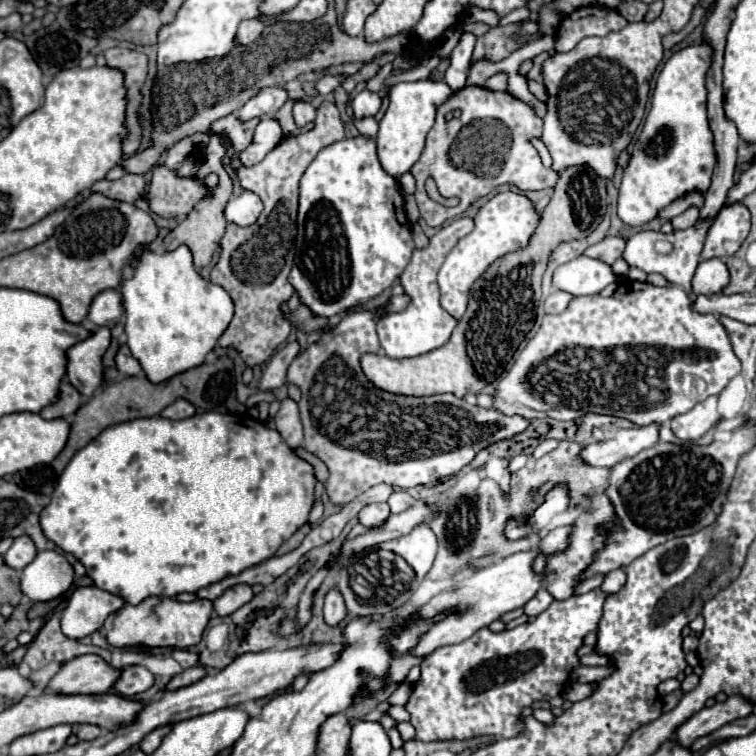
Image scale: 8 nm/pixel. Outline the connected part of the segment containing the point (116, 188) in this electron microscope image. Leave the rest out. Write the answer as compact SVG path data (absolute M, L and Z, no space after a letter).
M125 173L121 179L117 181L97 181L91 191L101 191L107 197L113 197L117 201L125 201L125 203L135 203L143 193L145 193L147 181L145 177L137 177L131 173Z

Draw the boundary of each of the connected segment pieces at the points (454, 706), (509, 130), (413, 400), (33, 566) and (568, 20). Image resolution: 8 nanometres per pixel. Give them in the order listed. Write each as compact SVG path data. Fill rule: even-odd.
M597 587L585 595L553 601L533 621L515 629L495 633L485 627L463 643L433 651L421 663L421 677L405 705L417 731L415 739L469 739L477 735L509 739L521 735L525 731L521 711L535 701L551 701L569 687L571 673L581 665L577 651L583 647L583 637L597 631L605 599L607 593Z
M463 87L455 91L449 101L437 109L437 119L427 135L425 151L411 167L417 179L415 199L419 211L429 227L441 227L445 221L459 217L471 203L489 195L499 185L517 185L523 191L547 189L557 183L557 173L545 169L537 149L531 145L533 137L541 137L543 121L533 109L509 93L491 91L485 87ZM449 113L457 113L459 119L447 121ZM433 177L443 197L459 197L461 203L453 209L435 203L425 193L425 179Z
M401 293L391 295L383 305L375 309L349 313L337 327L323 333L317 343L311 343L303 353L299 353L289 367L287 383L295 383L301 389L299 411L305 427L303 447L317 455L329 467L331 475L325 483L325 489L333 505L343 507L357 495L379 483L387 483L395 489L431 485L441 477L459 473L465 465L473 461L473 457L481 449L497 441L511 439L531 425L531 419L525 419L521 415L505 415L497 409L483 409L451 393L431 397L401 397L377 389L363 375L359 359L363 353L379 353L379 337L375 331L377 321L387 315L401 313L407 305L409 295Z
M39 551L21 571L21 591L31 601L51 601L73 585L73 567L57 551Z
M591 5L585 9L577 9L567 15L557 31L555 51L573 49L583 37L591 35L607 35L611 31L619 31L627 25L627 21L615 11L601 5Z

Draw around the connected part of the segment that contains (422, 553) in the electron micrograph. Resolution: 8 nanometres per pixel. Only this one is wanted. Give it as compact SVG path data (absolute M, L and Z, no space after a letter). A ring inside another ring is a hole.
M419 525L411 533L387 541L379 545L381 549L389 549L397 555L401 555L415 571L415 583L421 583L425 575L431 571L435 555L437 555L437 539L435 533L429 529L429 525Z

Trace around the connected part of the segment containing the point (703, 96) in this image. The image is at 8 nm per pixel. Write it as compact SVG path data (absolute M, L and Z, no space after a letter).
M709 41L691 43L675 51L663 65L651 109L643 131L637 139L637 149L625 169L619 187L619 219L627 225L639 227L651 221L659 209L691 191L707 191L715 165L713 131L707 119L707 71L715 59Z

